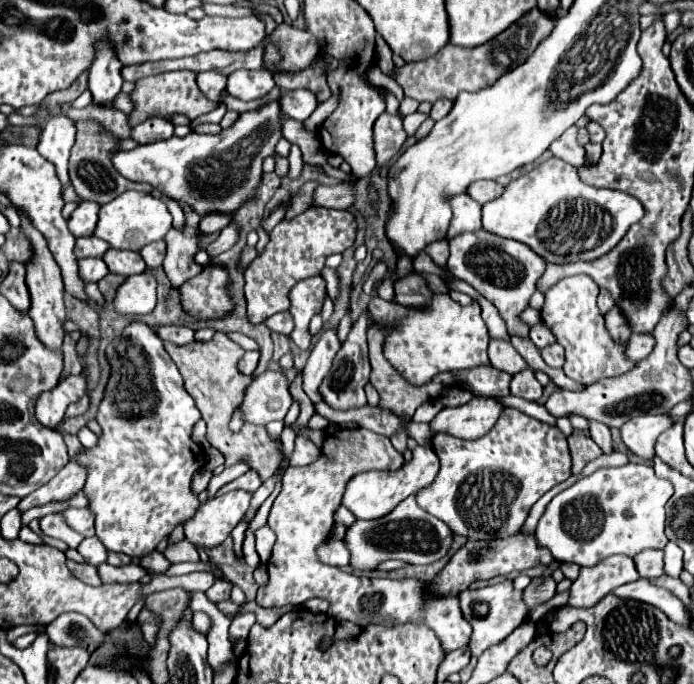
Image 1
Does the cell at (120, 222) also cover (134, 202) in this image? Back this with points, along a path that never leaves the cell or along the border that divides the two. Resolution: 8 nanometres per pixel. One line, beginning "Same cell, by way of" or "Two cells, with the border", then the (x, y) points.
Same cell, by way of (124, 223)

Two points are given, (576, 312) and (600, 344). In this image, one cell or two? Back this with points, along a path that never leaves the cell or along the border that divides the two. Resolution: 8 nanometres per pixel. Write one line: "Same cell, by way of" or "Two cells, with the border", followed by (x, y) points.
Same cell, by way of (576, 324), (590, 339)

